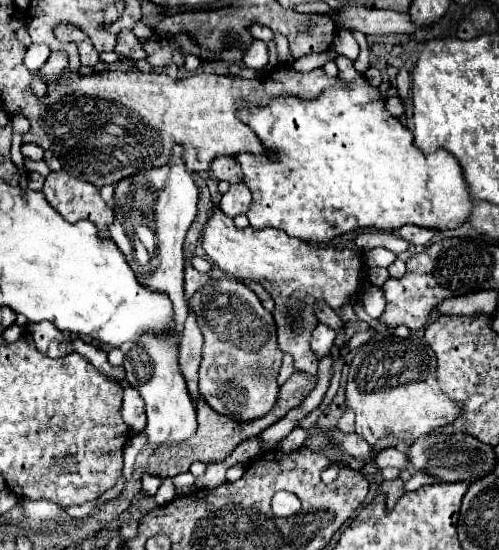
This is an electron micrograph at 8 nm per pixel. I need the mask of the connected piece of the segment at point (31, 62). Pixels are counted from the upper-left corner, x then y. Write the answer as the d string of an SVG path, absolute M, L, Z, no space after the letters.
M30 45L26 51L26 57L24 57L24 65L30 71L38 71L38 67L42 67L48 57L50 57L48 45Z

